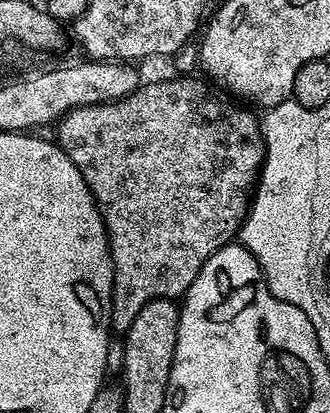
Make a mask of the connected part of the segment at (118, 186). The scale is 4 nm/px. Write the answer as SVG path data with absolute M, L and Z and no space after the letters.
M175 76L169 82L148 82L135 90L128 98L120 98L116 102L99 102L93 106L79 106L64 115L55 127L55 141L64 149L66 156L74 160L78 172L82 172L82 180L92 193L92 199L100 209L104 218L104 227L108 233L108 243L112 253L112 267L114 268L114 284L112 285L112 330L117 335L127 334L130 324L134 324L134 316L150 304L150 300L159 298L183 299L184 293L194 284L198 272L202 272L202 264L210 260L210 256L218 248L229 245L239 235L240 226L248 214L250 205L250 191L255 187L260 168L264 165L264 132L259 117L251 114L251 109L243 110L235 101L223 102L216 94L208 91L207 81L199 82L196 76Z

